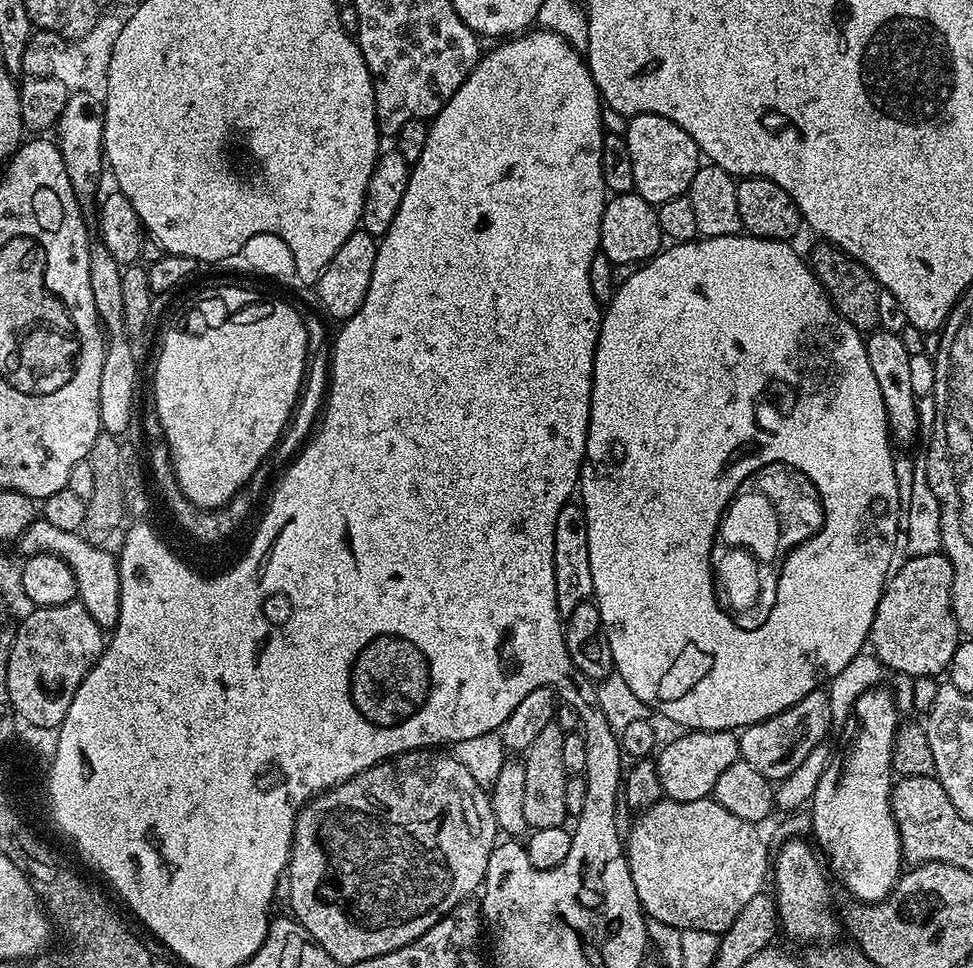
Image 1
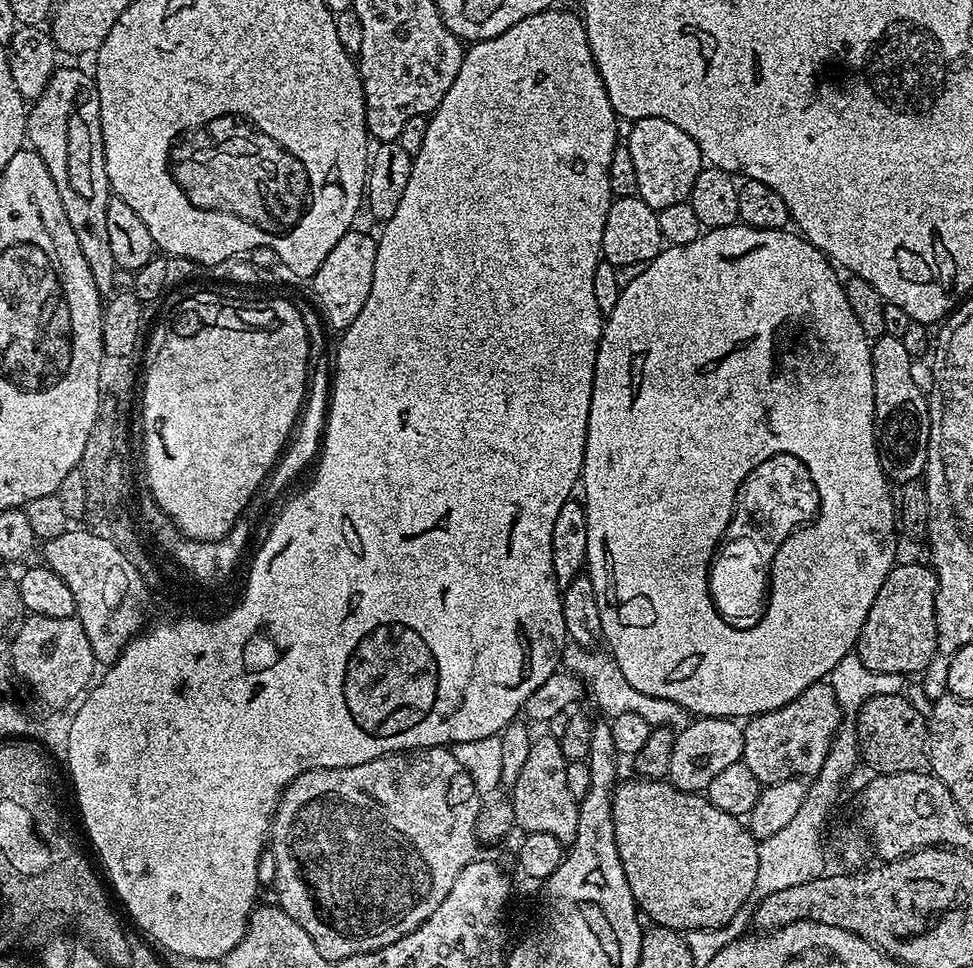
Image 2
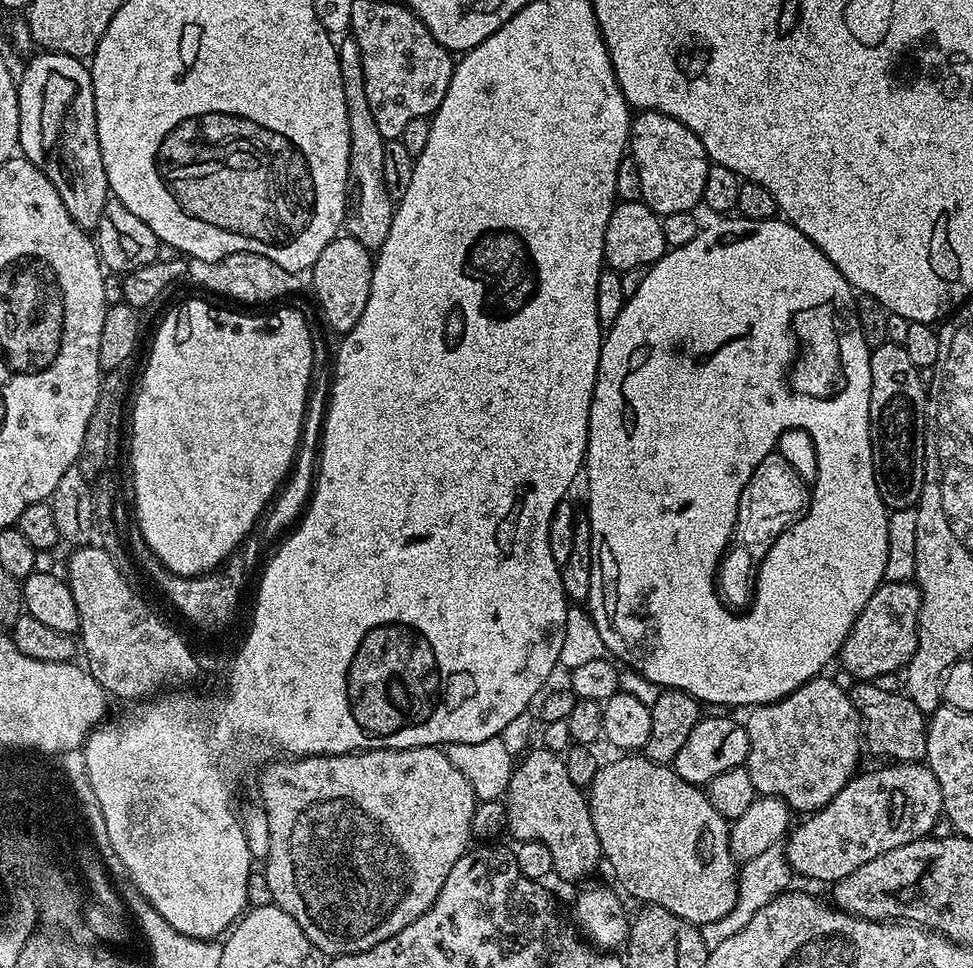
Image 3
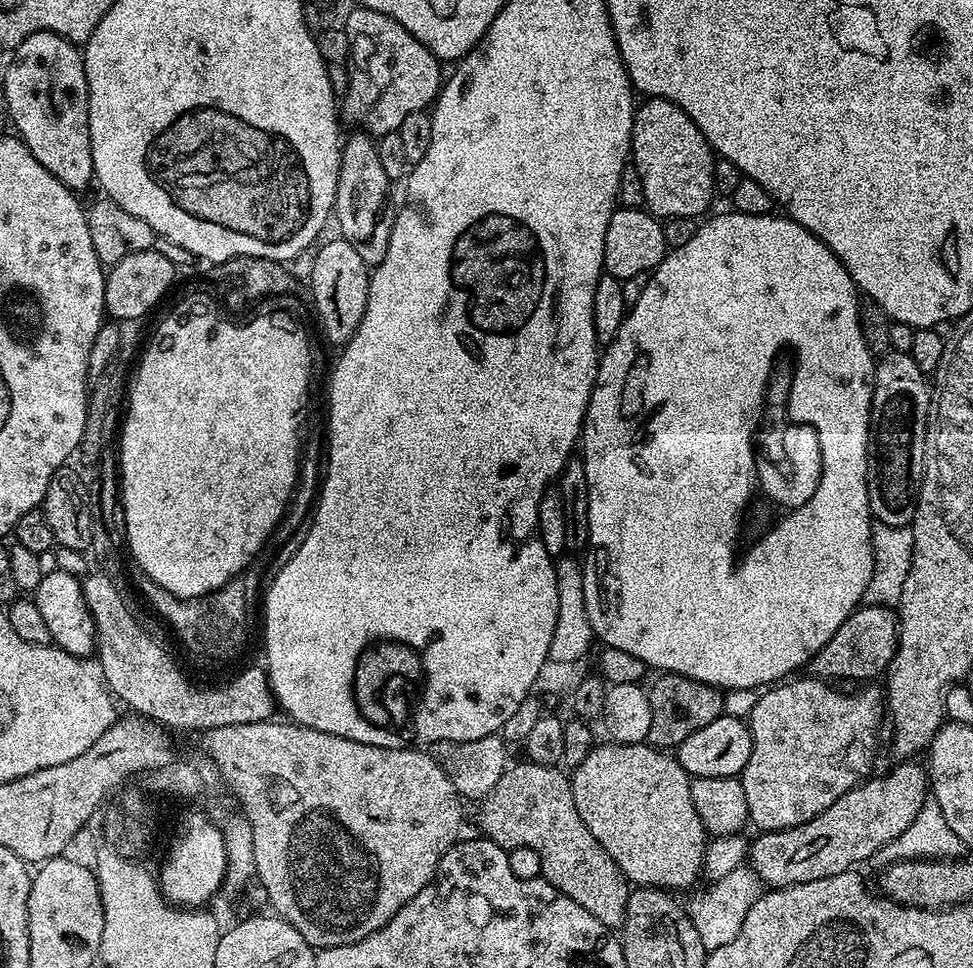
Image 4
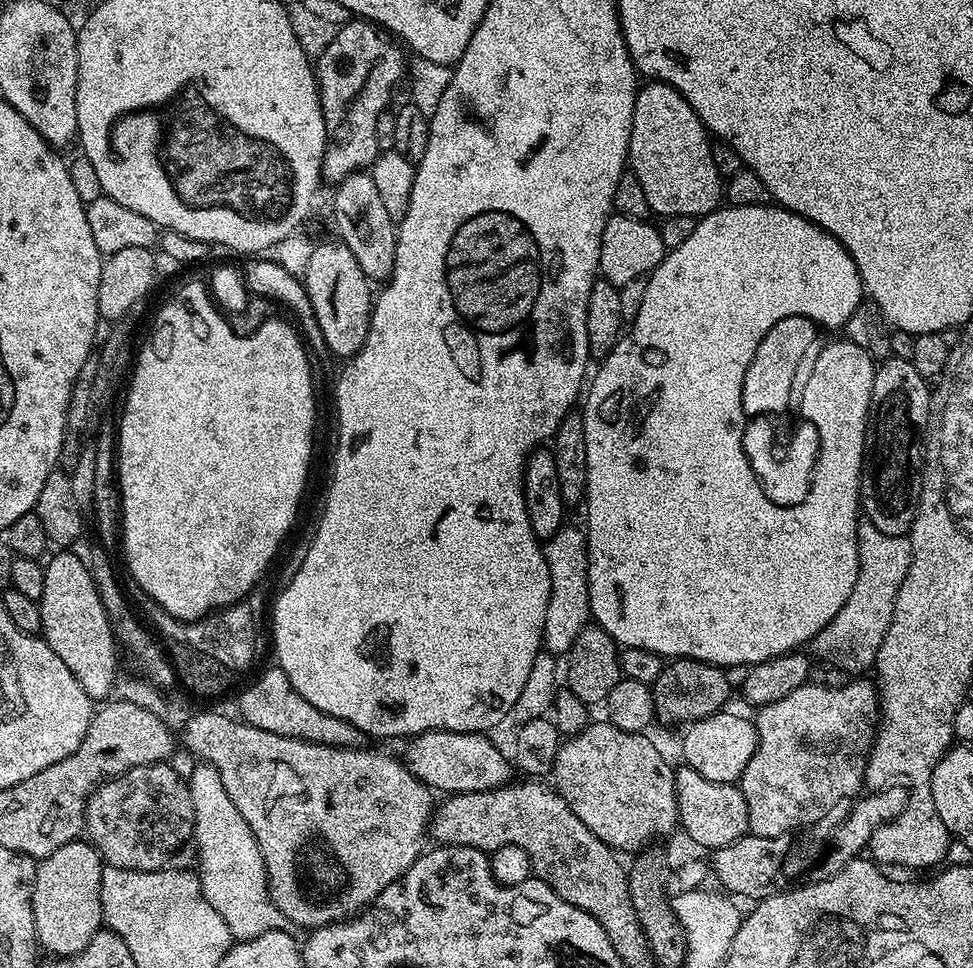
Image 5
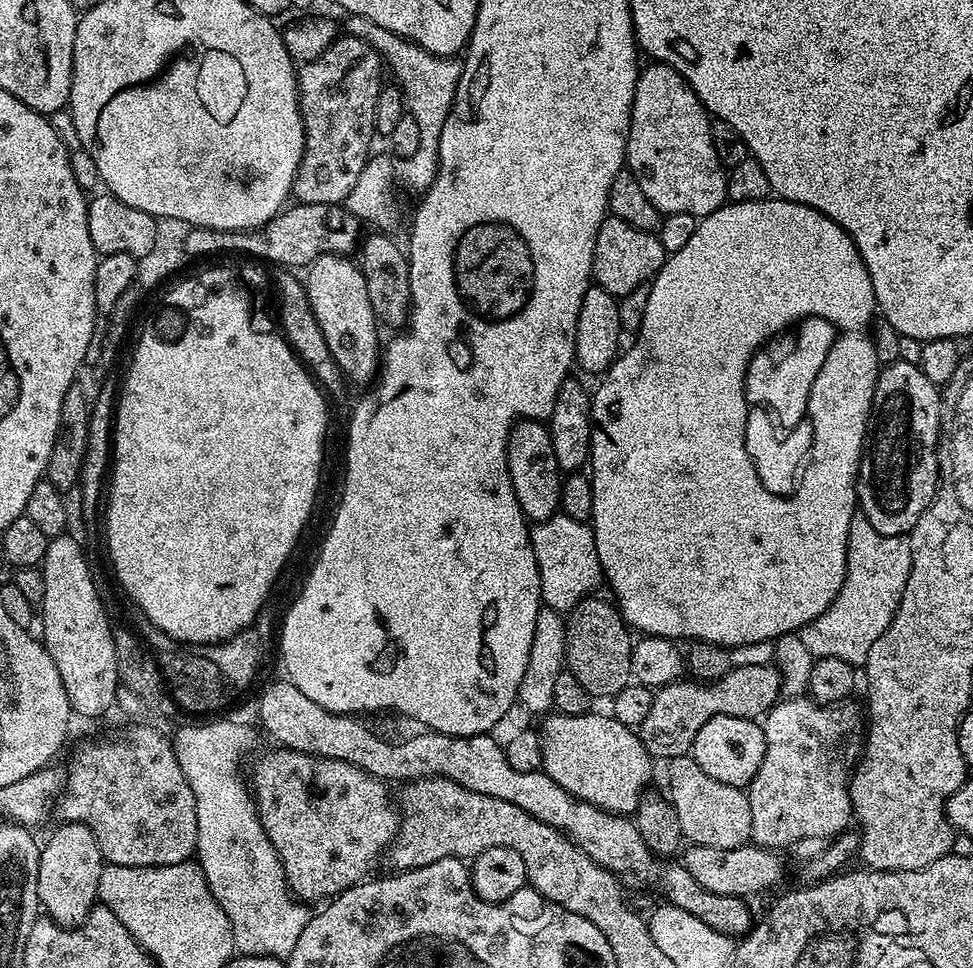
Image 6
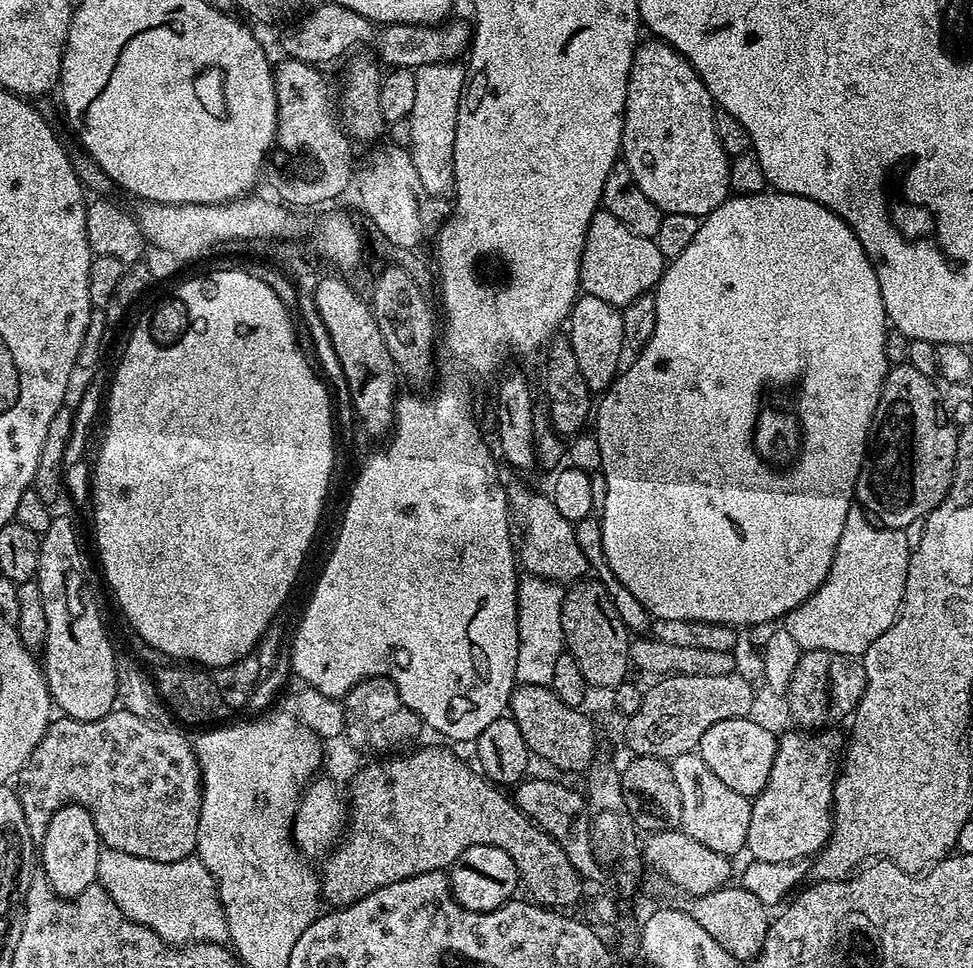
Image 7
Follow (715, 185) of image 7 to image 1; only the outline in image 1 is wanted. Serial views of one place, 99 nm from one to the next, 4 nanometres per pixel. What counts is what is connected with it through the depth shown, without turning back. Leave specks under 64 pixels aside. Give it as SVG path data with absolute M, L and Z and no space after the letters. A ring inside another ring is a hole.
M642 114L631 117L627 121L628 129L622 132L626 146L630 150L630 163L634 166L634 191L653 206L659 206L670 202L670 198L678 198L685 195L694 178L694 174L702 166L702 153L699 146L690 138L682 126L670 122L670 118L662 118L658 114Z

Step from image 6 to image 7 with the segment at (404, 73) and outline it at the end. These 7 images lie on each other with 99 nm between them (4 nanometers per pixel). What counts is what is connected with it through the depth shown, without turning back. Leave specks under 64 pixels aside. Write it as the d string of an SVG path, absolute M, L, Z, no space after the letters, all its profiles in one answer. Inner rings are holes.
M460 62L435 63L424 65L415 69L418 91L414 97L414 110L408 116L410 122L410 149L414 167L422 178L422 184L426 188L426 194L432 197L447 197L450 190L456 187L456 175L454 174L454 126L458 126L458 106L464 93L464 78L466 68Z

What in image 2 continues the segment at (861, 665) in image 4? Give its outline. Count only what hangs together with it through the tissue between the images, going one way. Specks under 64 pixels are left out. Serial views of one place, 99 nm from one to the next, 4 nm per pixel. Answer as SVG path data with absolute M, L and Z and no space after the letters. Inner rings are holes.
M927 563L897 564L892 573L882 582L882 590L878 590L878 598L874 598L874 606L870 606L870 614L866 614L866 622L862 626L860 636L856 640L854 653L862 660L862 664L872 671L882 674L898 674L907 677L910 672L923 673L928 663L938 654L936 639L936 591L938 578Z

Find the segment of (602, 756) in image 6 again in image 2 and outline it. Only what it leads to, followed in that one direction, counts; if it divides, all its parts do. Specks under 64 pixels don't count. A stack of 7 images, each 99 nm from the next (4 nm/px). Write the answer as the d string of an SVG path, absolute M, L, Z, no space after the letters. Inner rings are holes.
M631 779L617 783L612 793L612 813L618 858L622 858L622 870L626 870L626 882L630 882L630 894L634 894L639 911L647 919L649 916L653 925L674 928L681 934L730 922L756 891L757 839L737 817L710 803L707 795L683 792L668 780Z

